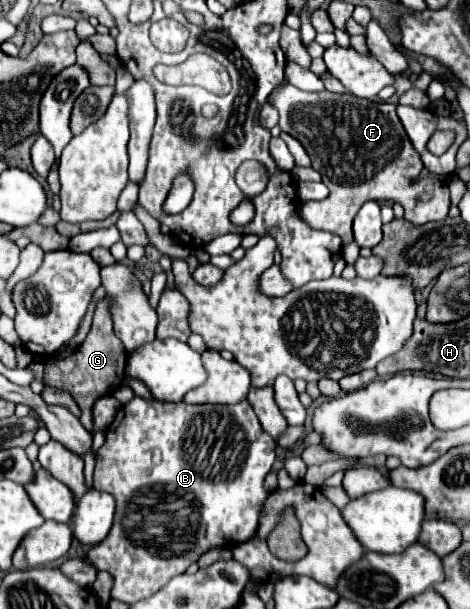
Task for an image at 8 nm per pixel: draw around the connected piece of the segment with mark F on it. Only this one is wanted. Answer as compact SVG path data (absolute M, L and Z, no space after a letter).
M287 85L281 93L277 93L271 103L279 111L279 127L281 131L293 135L301 145L305 147L307 155L311 157L311 165L315 171L321 173L323 183L329 187L329 197L323 201L303 202L299 208L301 217L315 229L323 229L329 233L335 233L341 237L343 245L351 243L351 223L357 215L359 207L369 201L397 201L405 209L405 219L413 225L425 225L429 221L441 221L449 213L449 187L445 183L445 189L441 193L433 195L421 195L423 185L417 183L419 173L423 171L421 157L417 151L413 151L413 145L409 143L409 137L405 135L405 129L395 113L393 103L375 103L367 99L359 99L355 95L337 95L329 91L321 93L307 93L301 89L295 89L293 85Z

